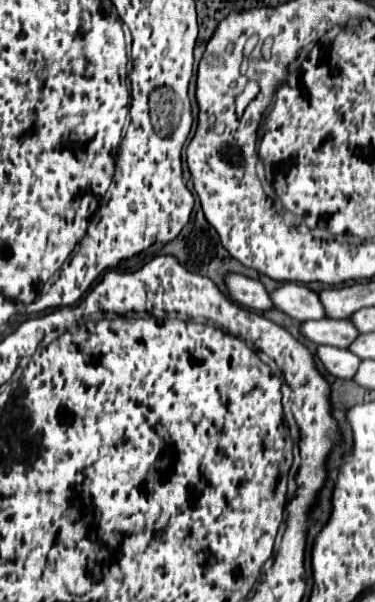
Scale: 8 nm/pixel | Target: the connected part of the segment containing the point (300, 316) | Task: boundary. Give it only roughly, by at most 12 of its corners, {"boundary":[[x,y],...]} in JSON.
{"boundary":[[296,282],[270,292],[272,306],[298,322],[324,318],[318,294]]}

